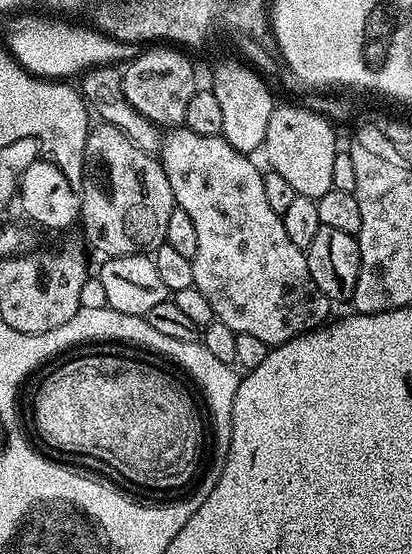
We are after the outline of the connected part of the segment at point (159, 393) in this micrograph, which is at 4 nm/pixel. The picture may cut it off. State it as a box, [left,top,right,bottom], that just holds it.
[22,343,210,503]

